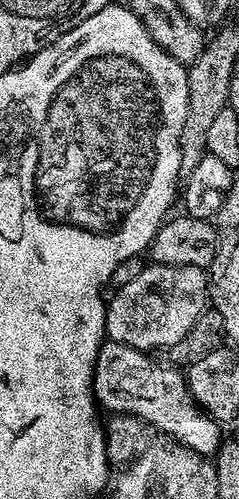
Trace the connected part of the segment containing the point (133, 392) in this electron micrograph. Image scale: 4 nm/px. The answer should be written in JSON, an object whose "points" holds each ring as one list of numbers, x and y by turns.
{"points":[[111,340,105,341,100,348,92,377,92,390,99,405,105,411,112,410,108,412,113,415,133,414,149,427,157,426,162,433,172,437,169,439,187,446,195,454,215,455,222,441,221,423,205,414,193,400,192,393,188,391,185,371,167,361,159,362,156,358,159,357,138,348,130,348]]}

